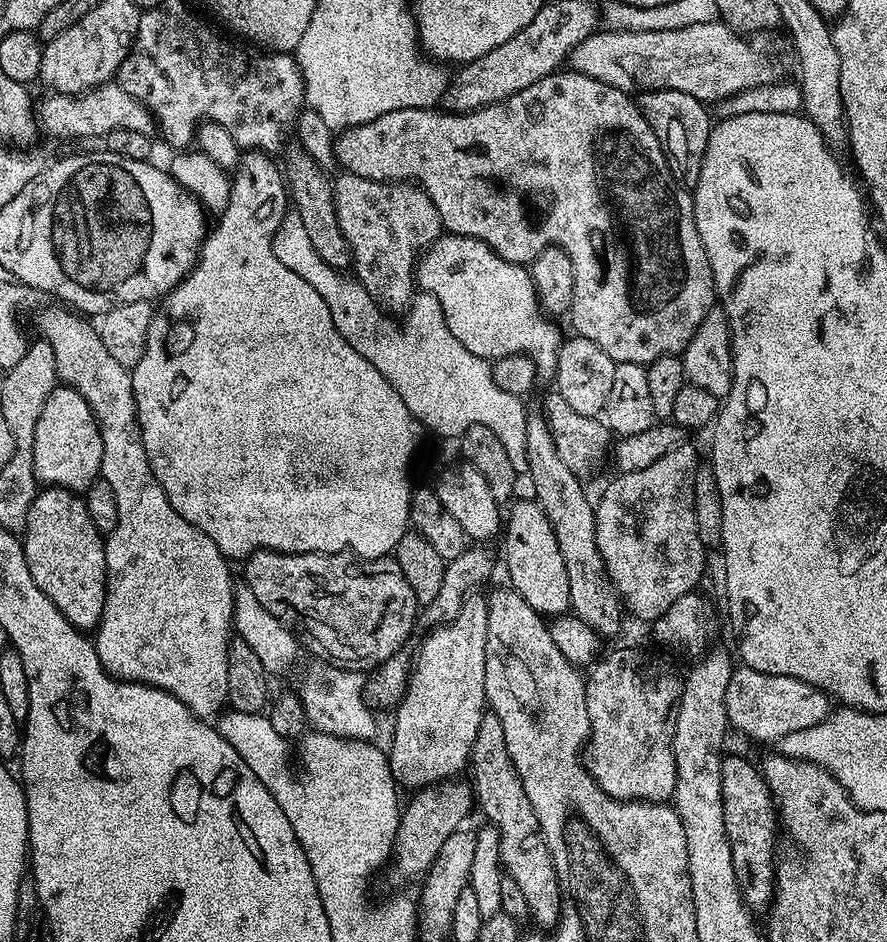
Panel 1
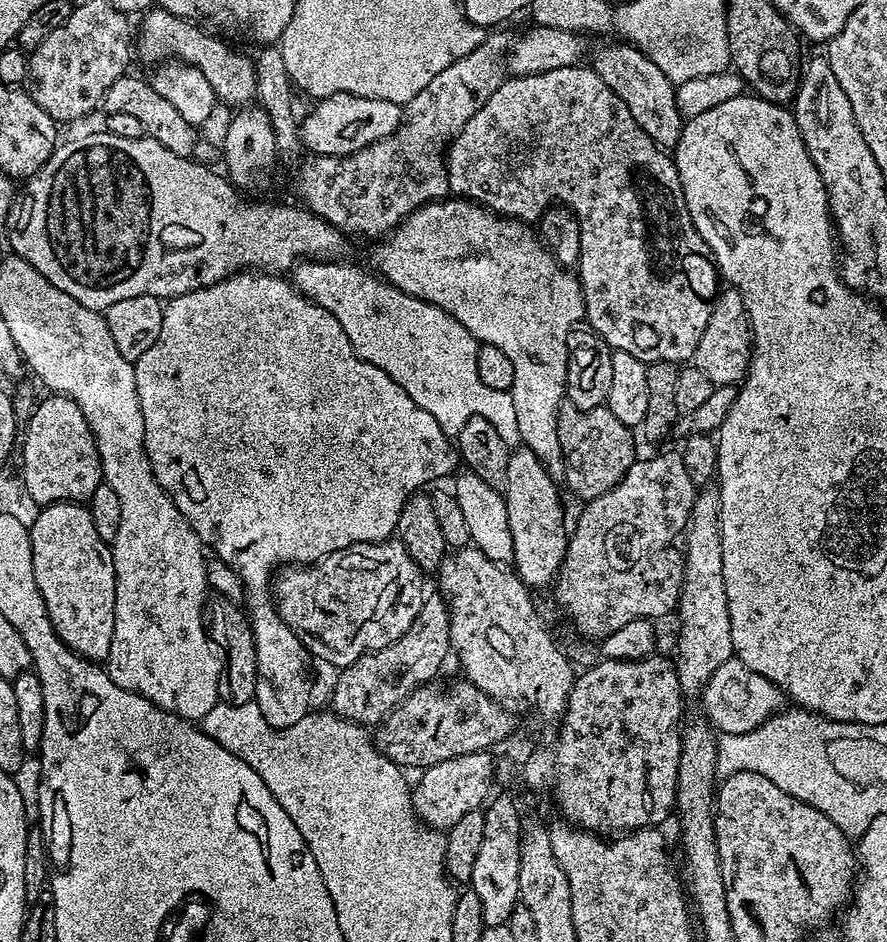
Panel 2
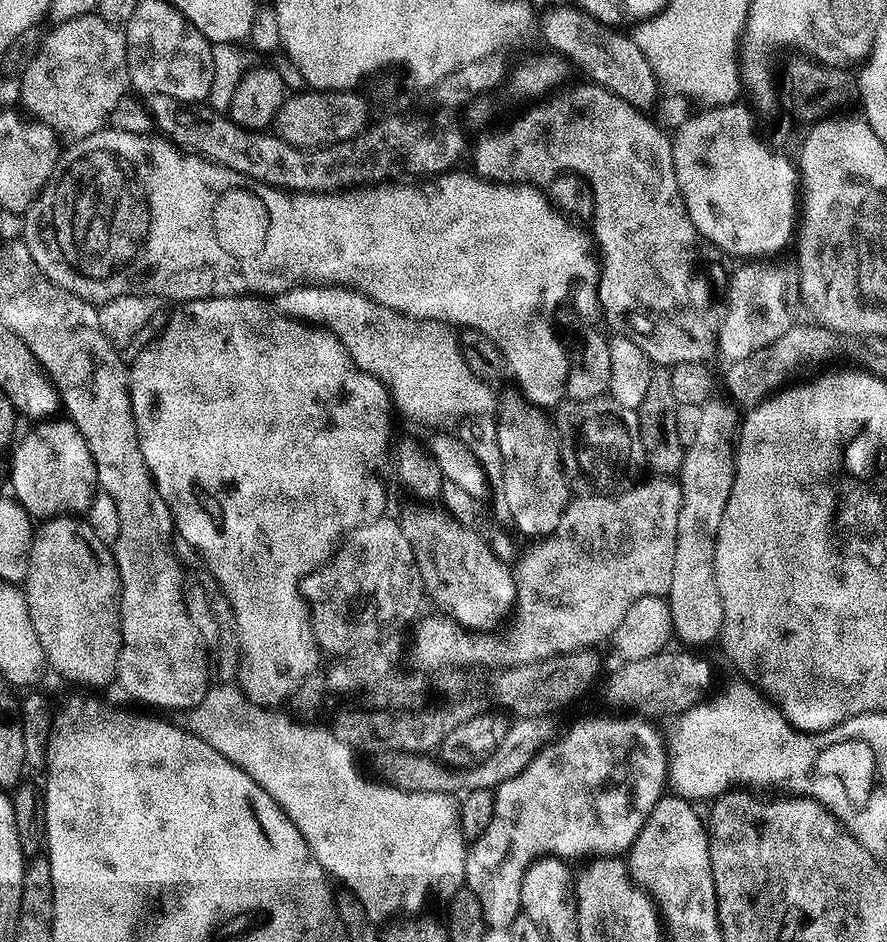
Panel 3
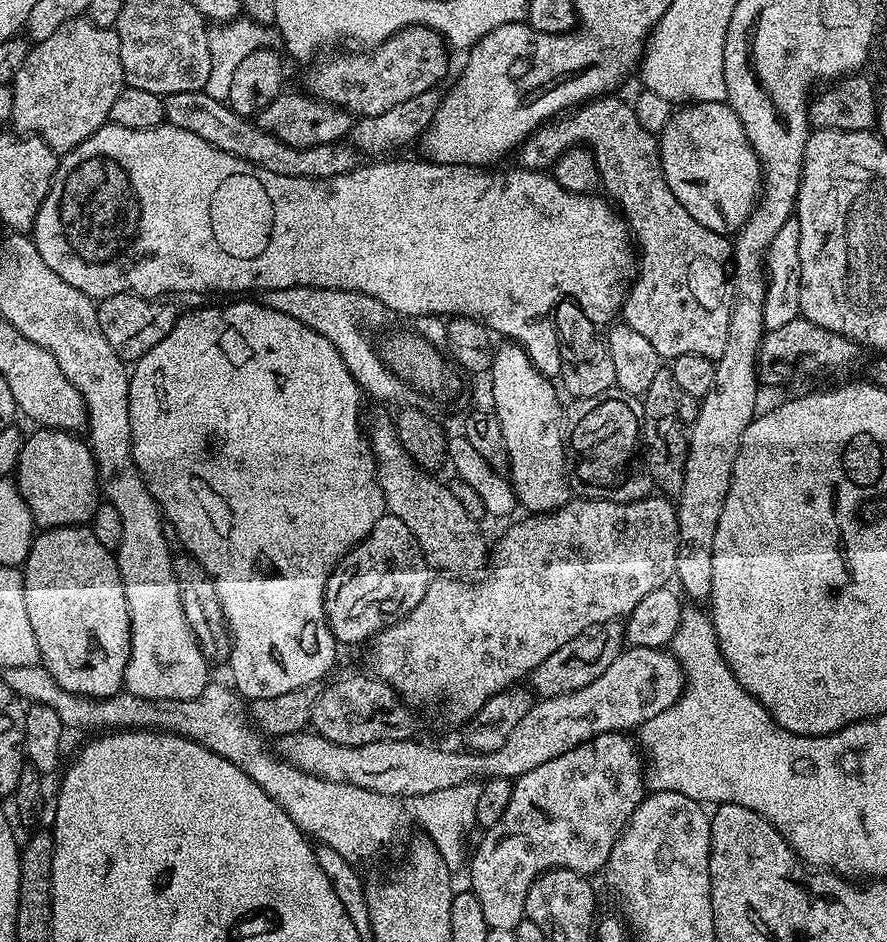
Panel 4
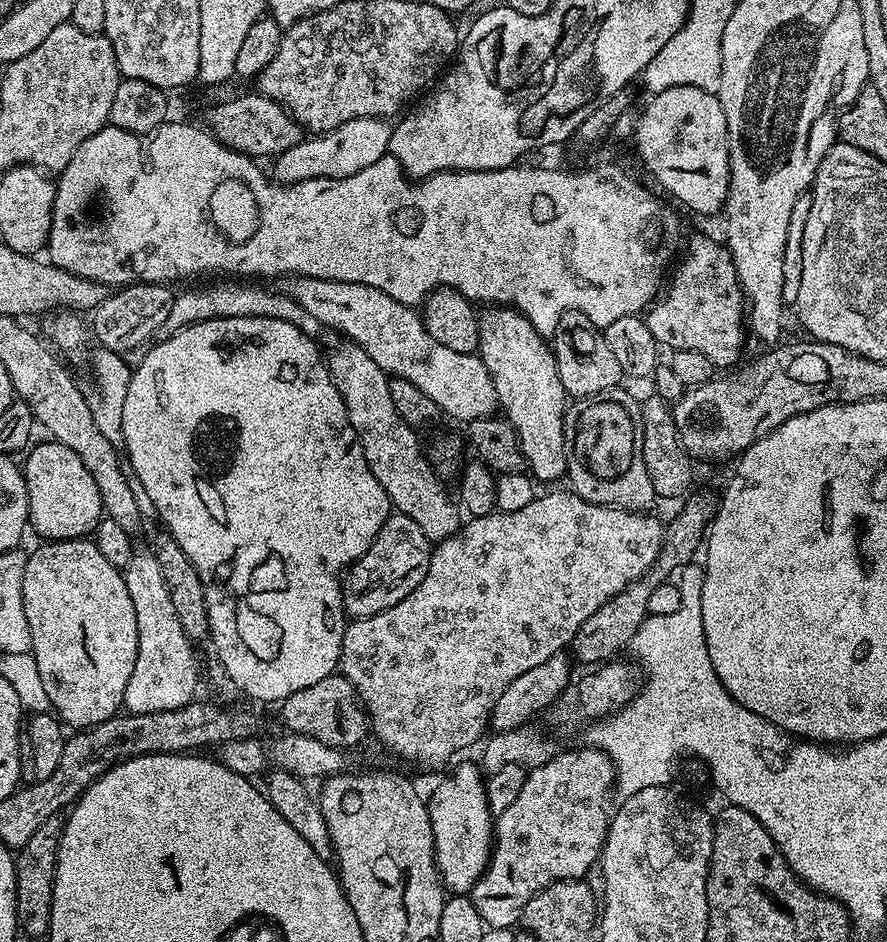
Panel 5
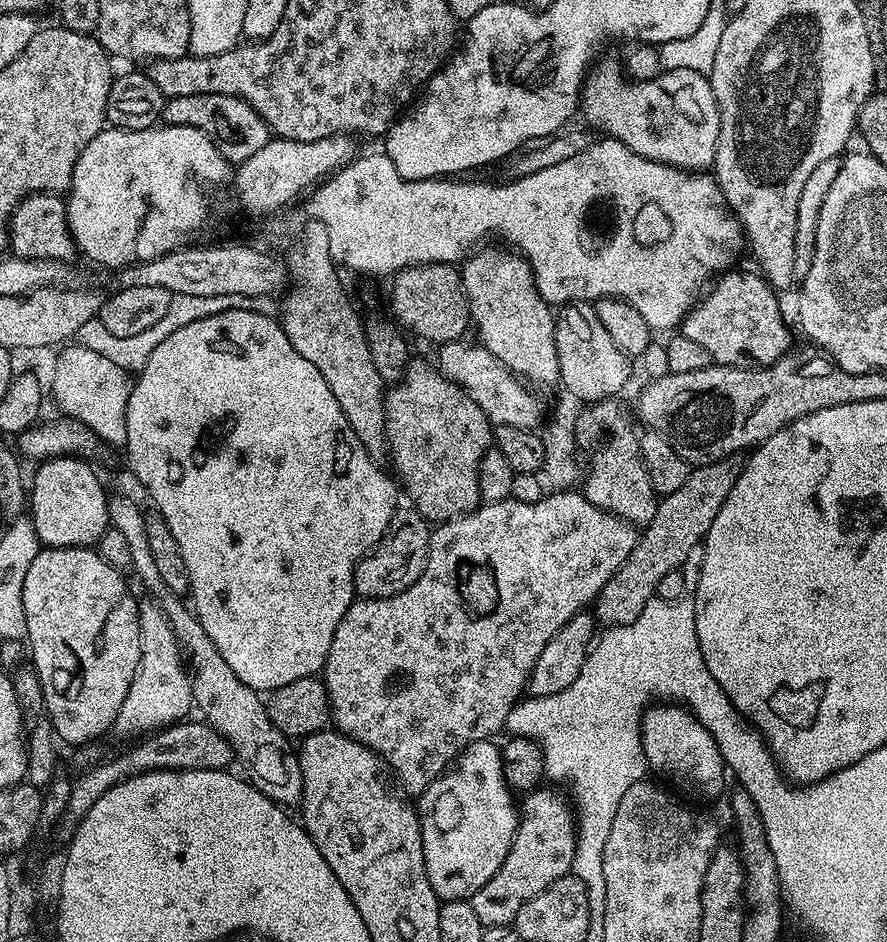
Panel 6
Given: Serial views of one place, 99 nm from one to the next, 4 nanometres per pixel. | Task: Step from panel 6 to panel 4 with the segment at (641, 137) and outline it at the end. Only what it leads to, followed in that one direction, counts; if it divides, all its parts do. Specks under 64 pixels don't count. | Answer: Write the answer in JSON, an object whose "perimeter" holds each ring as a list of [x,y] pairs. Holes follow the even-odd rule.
{"perimeter":[[[726,102],[689,104],[673,114],[659,133],[660,157],[674,198],[706,230],[735,234],[748,221],[762,192],[762,165],[742,130],[738,114]]]}

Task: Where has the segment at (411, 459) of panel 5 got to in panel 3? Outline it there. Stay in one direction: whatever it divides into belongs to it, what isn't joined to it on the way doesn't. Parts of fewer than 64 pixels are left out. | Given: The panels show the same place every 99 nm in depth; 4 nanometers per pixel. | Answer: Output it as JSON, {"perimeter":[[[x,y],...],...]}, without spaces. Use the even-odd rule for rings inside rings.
{"perimeter":[[[444,510],[429,516],[403,517],[402,523],[416,555],[427,599],[433,600],[443,615],[476,634],[509,619],[516,603],[516,577],[513,569],[492,553],[489,541],[480,537],[475,527],[460,524]]]}

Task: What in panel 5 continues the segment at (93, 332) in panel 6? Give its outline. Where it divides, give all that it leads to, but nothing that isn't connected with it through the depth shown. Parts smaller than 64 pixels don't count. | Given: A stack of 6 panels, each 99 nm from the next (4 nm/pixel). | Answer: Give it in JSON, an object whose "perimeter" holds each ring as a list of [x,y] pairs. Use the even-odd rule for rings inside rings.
{"perimeter":[[[228,282],[232,284],[214,284],[210,288],[196,288],[193,292],[184,292],[175,297],[170,306],[170,318],[166,318],[166,322],[161,326],[159,335],[161,337],[173,336],[178,330],[189,328],[192,324],[198,322],[210,322],[218,318],[278,318],[278,322],[290,322],[290,326],[298,326],[298,330],[302,330],[308,336],[313,338],[319,337],[322,332],[322,326],[318,322],[318,318],[314,318],[314,314],[308,314],[306,310],[294,302],[294,298],[290,298],[286,294],[282,294],[278,290],[272,292],[268,288],[255,288],[252,282]]]}

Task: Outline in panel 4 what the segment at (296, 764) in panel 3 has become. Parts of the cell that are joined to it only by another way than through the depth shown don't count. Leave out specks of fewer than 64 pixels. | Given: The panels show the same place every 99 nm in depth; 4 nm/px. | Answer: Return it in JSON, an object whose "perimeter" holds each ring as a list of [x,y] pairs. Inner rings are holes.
{"perimeter":[[[35,664],[34,666],[10,666],[9,668],[3,669],[2,679],[6,682],[6,686],[10,686],[10,690],[14,690],[14,694],[20,697],[21,701],[27,702],[28,704],[41,704],[42,706],[50,706],[50,710],[55,710],[58,714],[58,718],[62,718],[65,729],[71,730],[72,728],[76,732],[92,732],[88,734],[100,734],[105,730],[155,730],[158,732],[172,732],[175,736],[185,736],[187,740],[197,740],[202,746],[206,746],[214,754],[218,754],[222,758],[226,758],[230,762],[234,762],[240,769],[242,769],[250,779],[254,782],[258,782],[258,786],[262,786],[262,790],[266,790],[266,794],[270,794],[270,798],[274,798],[278,802],[278,806],[282,806],[282,810],[286,810],[286,814],[295,822],[299,828],[302,829],[313,841],[330,846],[334,850],[338,850],[338,854],[347,856],[349,858],[356,858],[355,856],[372,856],[376,851],[379,850],[383,844],[388,844],[396,836],[396,831],[399,830],[400,824],[404,824],[408,820],[408,816],[412,820],[417,820],[421,824],[423,835],[429,836],[434,843],[438,846],[438,850],[442,854],[442,858],[446,862],[446,866],[449,870],[456,870],[456,867],[460,863],[465,863],[466,852],[464,856],[464,824],[472,824],[476,819],[476,806],[474,803],[474,788],[471,783],[459,784],[458,786],[450,786],[450,790],[434,790],[434,794],[422,794],[421,796],[410,796],[403,800],[394,796],[383,796],[377,792],[371,792],[365,788],[359,788],[358,786],[350,786],[349,784],[339,784],[338,782],[326,782],[322,778],[314,778],[310,774],[306,774],[302,770],[298,770],[294,766],[284,763],[279,756],[276,755],[275,751],[271,747],[268,748],[264,743],[266,743],[265,737],[261,733],[256,731],[256,725],[252,723],[251,719],[246,713],[246,704],[243,699],[231,687],[223,688],[222,685],[216,684],[216,682],[209,682],[209,684],[204,687],[202,694],[198,694],[198,698],[186,698],[185,700],[171,700],[170,698],[142,698],[141,696],[135,696],[133,692],[127,690],[121,690],[115,692],[112,696],[104,696],[101,700],[95,700],[92,696],[79,696],[73,692],[67,692],[62,690],[62,686],[58,686],[54,682],[54,678],[50,673],[45,670],[40,664]]]}

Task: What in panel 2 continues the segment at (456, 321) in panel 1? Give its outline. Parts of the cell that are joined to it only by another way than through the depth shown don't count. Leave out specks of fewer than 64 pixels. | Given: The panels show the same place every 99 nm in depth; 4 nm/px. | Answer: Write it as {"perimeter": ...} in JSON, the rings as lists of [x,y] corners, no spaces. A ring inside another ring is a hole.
{"perimeter":[[[451,199],[444,200],[441,204],[436,204],[437,202],[425,203],[423,208],[418,208],[412,212],[387,239],[377,243],[375,245],[375,248],[377,247],[377,269],[375,268],[375,271],[398,290],[430,304],[437,304],[443,312],[453,316],[462,326],[466,326],[468,333],[480,344],[498,346],[498,350],[502,350],[502,354],[506,354],[506,358],[510,358],[510,362],[514,366],[514,378],[554,378],[554,382],[558,382],[558,377],[562,375],[562,342],[567,341],[569,332],[579,325],[576,323],[585,319],[584,290],[581,281],[577,277],[575,280],[569,269],[561,267],[557,263],[552,253],[538,239],[537,233],[535,231],[532,233],[528,229],[531,227],[527,223],[501,218],[495,212],[489,212],[488,209],[480,207],[479,204],[473,204],[470,200]]]}

